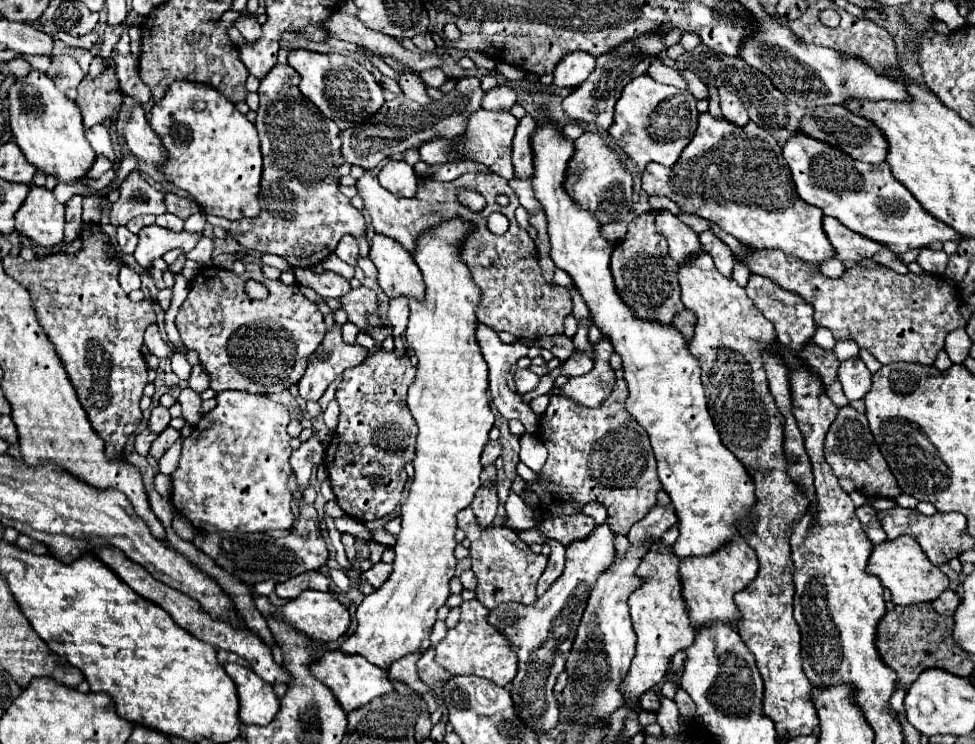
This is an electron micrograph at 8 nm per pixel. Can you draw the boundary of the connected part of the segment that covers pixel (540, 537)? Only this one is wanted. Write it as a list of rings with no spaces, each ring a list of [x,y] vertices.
[[[538,528],[520,531],[519,533],[517,533],[517,535],[520,540],[524,541],[528,545],[532,543],[537,543],[541,545],[546,544],[546,538]]]

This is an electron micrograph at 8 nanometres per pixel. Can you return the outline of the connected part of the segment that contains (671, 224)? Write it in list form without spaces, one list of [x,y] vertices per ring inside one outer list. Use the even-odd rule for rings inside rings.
[[[652,211],[656,215],[656,227],[658,231],[668,239],[670,245],[670,257],[678,265],[686,265],[700,253],[702,245],[698,241],[696,231],[692,231],[688,225],[684,225],[676,215],[670,211]]]

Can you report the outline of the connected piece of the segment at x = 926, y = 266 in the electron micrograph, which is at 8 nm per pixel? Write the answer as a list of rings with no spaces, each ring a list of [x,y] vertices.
[[[920,249],[920,255],[916,261],[926,272],[932,275],[942,275],[948,265],[948,255],[944,251]]]

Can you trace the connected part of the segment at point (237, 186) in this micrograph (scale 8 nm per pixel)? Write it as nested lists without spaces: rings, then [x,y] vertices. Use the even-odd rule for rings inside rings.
[[[190,81],[172,83],[162,101],[158,101],[152,107],[150,125],[152,131],[162,139],[168,153],[166,163],[160,167],[160,173],[168,183],[190,193],[206,215],[218,215],[230,221],[242,217],[258,217],[260,211],[258,195],[260,195],[260,175],[262,175],[258,133],[256,127],[246,119],[246,115],[242,115],[218,89]]]

